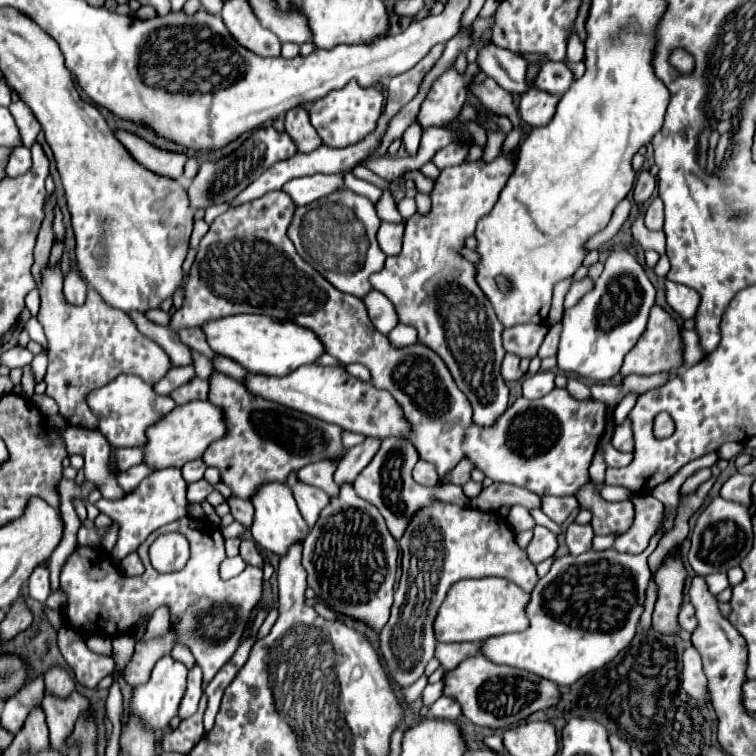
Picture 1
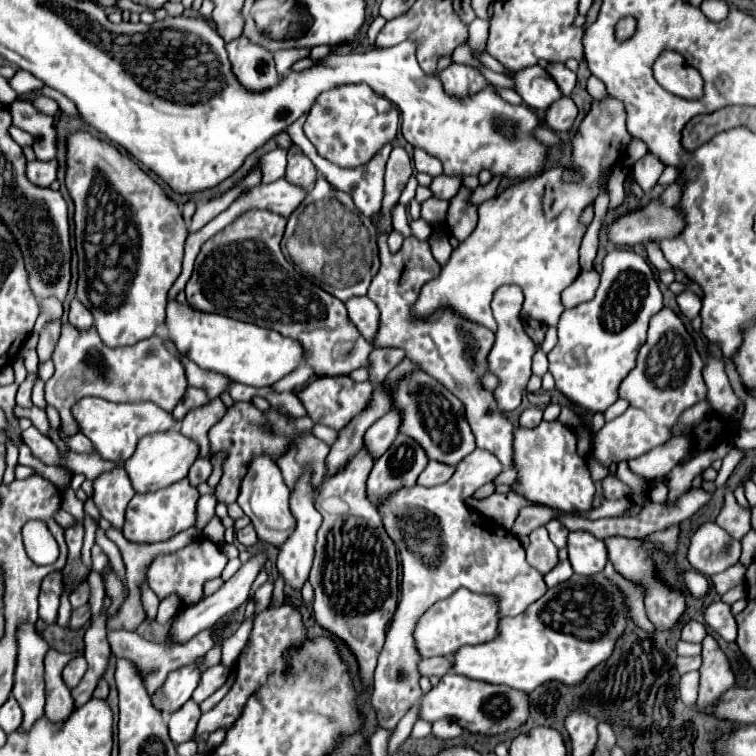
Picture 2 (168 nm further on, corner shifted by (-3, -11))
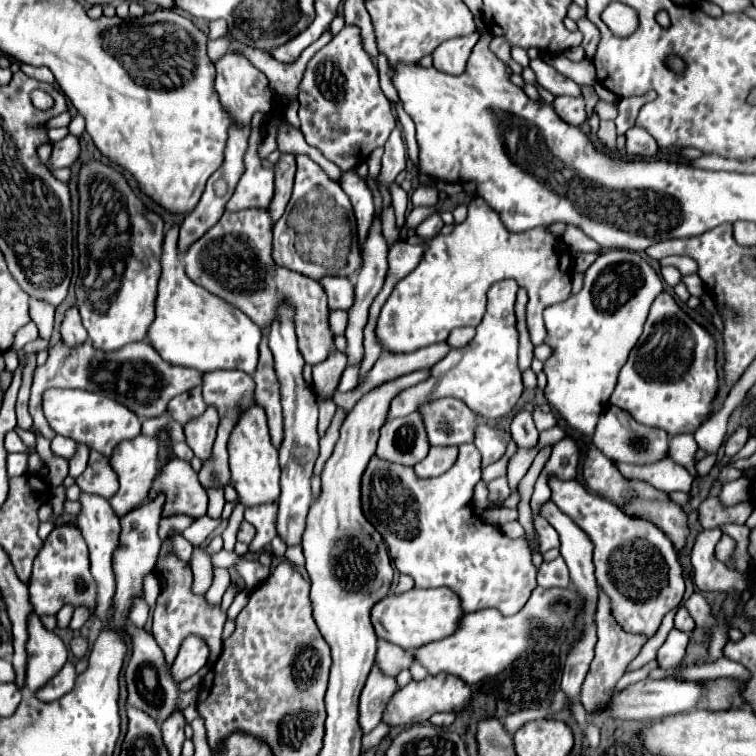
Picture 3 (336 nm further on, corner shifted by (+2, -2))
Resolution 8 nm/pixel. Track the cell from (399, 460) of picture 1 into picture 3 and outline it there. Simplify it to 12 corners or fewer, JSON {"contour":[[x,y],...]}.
{"contour":[[415,411],[381,427],[377,455],[415,465],[429,453]]}

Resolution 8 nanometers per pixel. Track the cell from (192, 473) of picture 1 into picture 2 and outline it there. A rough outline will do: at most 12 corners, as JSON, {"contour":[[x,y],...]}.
{"contour":[[198,458],[188,472],[190,484],[196,488],[210,478],[212,464]]}

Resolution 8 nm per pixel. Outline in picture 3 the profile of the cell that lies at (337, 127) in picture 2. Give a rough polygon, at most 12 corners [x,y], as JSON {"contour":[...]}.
{"contour":[[361,29],[305,67],[305,141],[341,171],[397,125]]}

